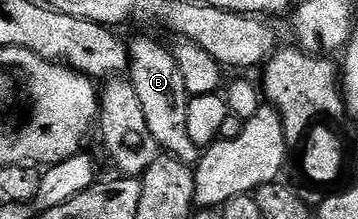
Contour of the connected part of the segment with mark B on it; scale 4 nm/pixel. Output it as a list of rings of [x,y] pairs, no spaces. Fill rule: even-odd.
[[[136,38],[127,43],[127,48],[126,74],[134,84],[134,92],[142,103],[142,112],[146,116],[146,128],[150,128],[150,136],[154,136],[165,155],[177,158],[179,162],[199,162],[201,147],[196,146],[194,140],[190,140],[190,131],[186,125],[186,108],[190,95],[173,51],[152,38]]]

